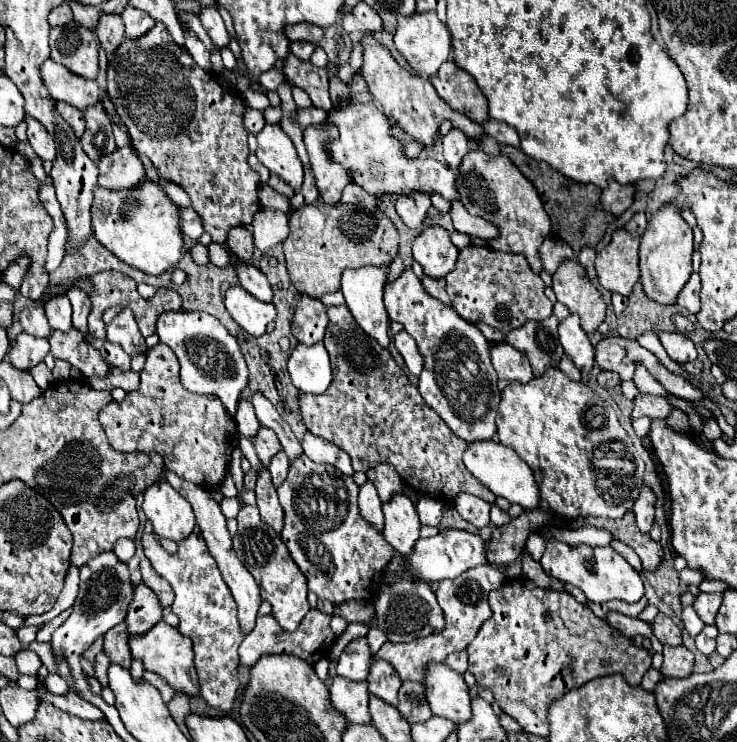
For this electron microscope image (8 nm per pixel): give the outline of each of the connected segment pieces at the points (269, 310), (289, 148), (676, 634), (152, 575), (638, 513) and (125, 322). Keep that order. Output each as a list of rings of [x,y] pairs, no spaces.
[[[234,286],[226,292],[226,310],[242,330],[256,338],[262,336],[266,332],[266,324],[276,318],[272,304],[258,302],[252,294],[242,290],[242,286]]]
[[[266,124],[256,136],[258,160],[274,174],[282,176],[294,190],[300,190],[304,170],[296,154],[296,148],[280,124]]]
[[[660,612],[652,624],[654,624],[654,636],[662,644],[666,644],[666,646],[680,646],[682,644],[682,630],[676,622],[672,622],[672,618],[668,618]]]
[[[146,558],[140,562],[140,572],[142,572],[144,584],[158,596],[160,604],[164,608],[168,608],[172,604],[172,600],[174,600],[174,592],[172,592],[170,584],[160,574],[156,574],[156,570],[150,566],[150,562]]]
[[[644,484],[642,490],[640,490],[640,496],[636,498],[634,502],[634,516],[636,516],[636,522],[638,522],[638,528],[642,532],[650,532],[652,524],[654,524],[654,510],[656,510],[656,494]]]
[[[124,308],[118,314],[118,318],[114,318],[114,322],[108,324],[106,340],[112,342],[112,344],[122,346],[122,350],[128,356],[144,354],[148,350],[148,346],[144,342],[144,336],[140,334],[140,330],[136,326],[136,320],[134,320],[134,316],[132,316],[132,312],[128,308]]]

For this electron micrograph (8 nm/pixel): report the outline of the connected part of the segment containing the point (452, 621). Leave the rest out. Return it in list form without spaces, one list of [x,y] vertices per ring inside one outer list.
[[[488,564],[488,566],[472,568],[464,574],[460,574],[458,578],[438,582],[436,598],[438,598],[438,604],[444,610],[444,618],[446,618],[444,632],[442,634],[432,634],[432,636],[426,636],[426,638],[416,638],[414,642],[408,642],[408,644],[386,642],[374,658],[390,662],[396,668],[396,672],[400,674],[402,680],[422,682],[426,662],[442,662],[448,654],[466,650],[466,646],[474,640],[480,626],[492,616],[492,610],[490,610],[490,604],[488,604],[488,594],[492,590],[500,588],[504,584],[504,578],[506,576],[504,576],[502,570]]]

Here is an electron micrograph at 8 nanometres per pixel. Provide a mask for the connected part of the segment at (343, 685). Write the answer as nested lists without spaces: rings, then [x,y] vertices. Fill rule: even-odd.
[[[336,676],[330,686],[332,704],[346,716],[350,724],[370,724],[368,684]]]

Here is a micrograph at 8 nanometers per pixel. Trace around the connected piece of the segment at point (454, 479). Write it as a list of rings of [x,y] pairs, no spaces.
[[[332,306],[326,312],[328,312],[328,328],[324,334],[324,346],[330,354],[334,378],[330,382],[330,388],[324,394],[320,394],[320,396],[300,394],[298,396],[300,414],[306,424],[306,430],[340,446],[352,458],[354,470],[368,472],[376,464],[388,462],[396,468],[396,472],[408,486],[412,486],[420,492],[432,494],[438,500],[454,500],[460,492],[468,492],[468,494],[474,494],[474,496],[484,498],[486,502],[494,504],[496,496],[484,484],[480,484],[466,470],[466,466],[462,462],[462,454],[468,448],[468,444],[462,442],[462,438],[456,438],[454,432],[442,422],[442,418],[438,418],[426,406],[426,402],[422,400],[422,396],[418,392],[418,386],[408,380],[408,376],[394,362],[390,352],[386,348],[378,346],[378,342],[374,342],[374,338],[370,338],[362,332],[362,328],[354,322],[354,318],[352,318],[350,310],[346,310],[346,306]]]

